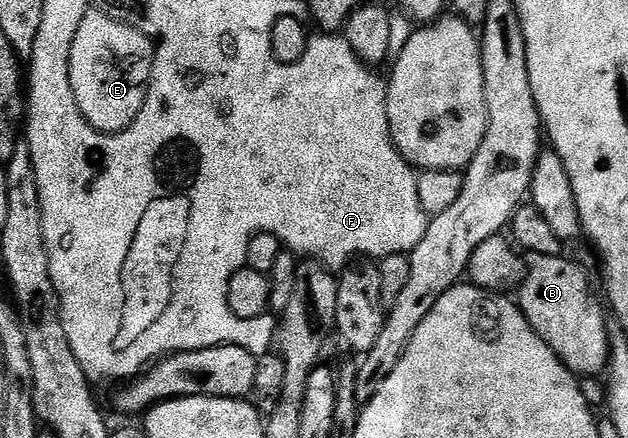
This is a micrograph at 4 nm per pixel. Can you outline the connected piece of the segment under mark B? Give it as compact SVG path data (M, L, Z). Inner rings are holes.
M527 254L524 259L524 275L526 280L522 288L516 294L516 302L522 311L522 316L528 321L528 325L538 334L540 341L556 353L556 357L573 371L575 376L601 376L607 370L610 362L610 342L606 332L607 316L602 316L594 295L590 292L590 283L578 272L578 267L568 260L562 259L561 254L557 255L532 255Z

